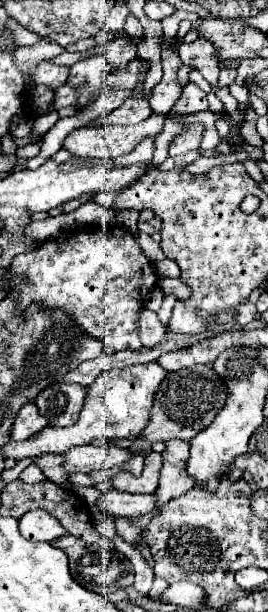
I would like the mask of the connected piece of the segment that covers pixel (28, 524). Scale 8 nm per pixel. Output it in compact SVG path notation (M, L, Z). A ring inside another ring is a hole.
M32 510L20 518L20 534L32 542L52 542L66 534L62 524L46 510Z

